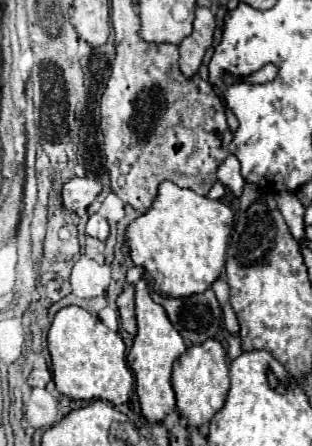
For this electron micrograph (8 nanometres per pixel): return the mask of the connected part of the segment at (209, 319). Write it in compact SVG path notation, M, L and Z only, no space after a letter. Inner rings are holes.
M211 289L185 299L161 297L155 291L151 291L151 297L163 305L173 327L187 343L203 343L219 333L221 307Z

